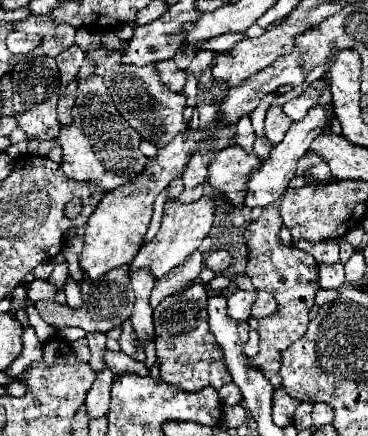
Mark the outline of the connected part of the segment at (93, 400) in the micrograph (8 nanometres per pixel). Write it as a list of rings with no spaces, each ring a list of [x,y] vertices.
[[[105,366],[101,372],[97,372],[97,378],[95,378],[95,382],[85,398],[89,418],[99,418],[99,416],[107,414],[111,382],[113,382],[113,372],[109,366]]]

